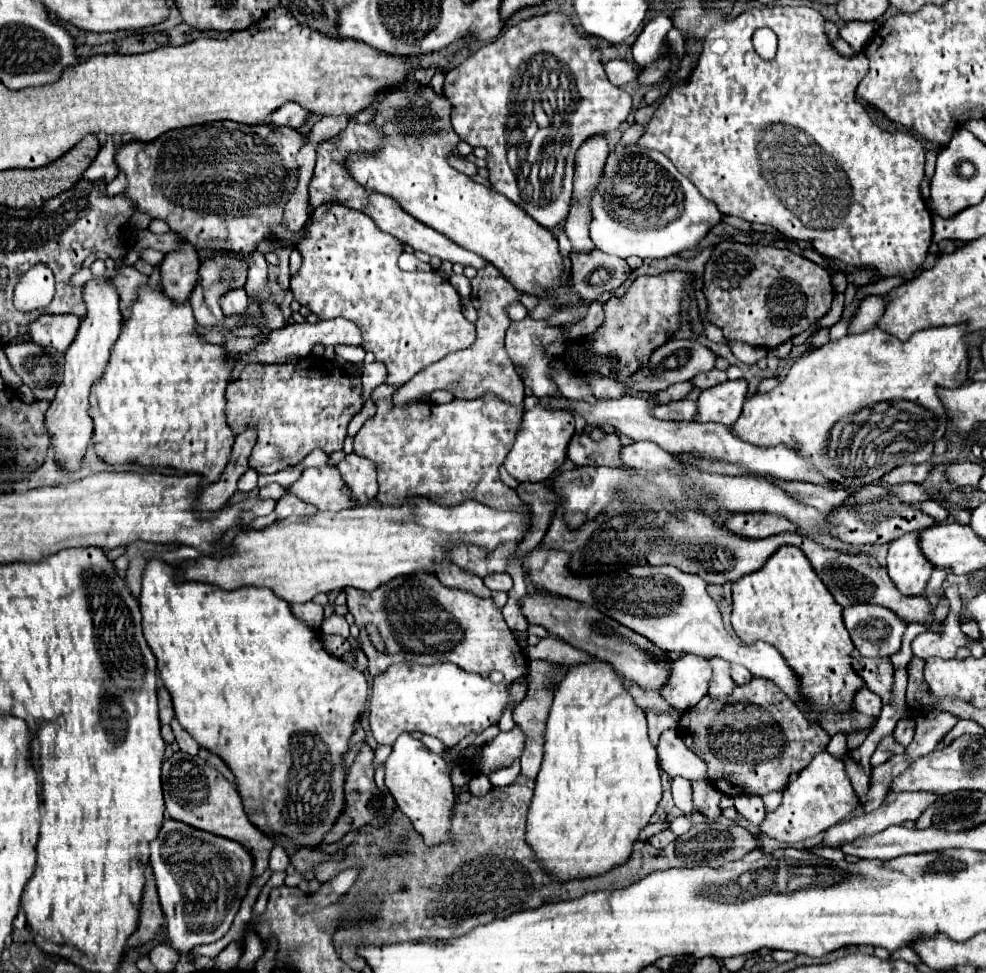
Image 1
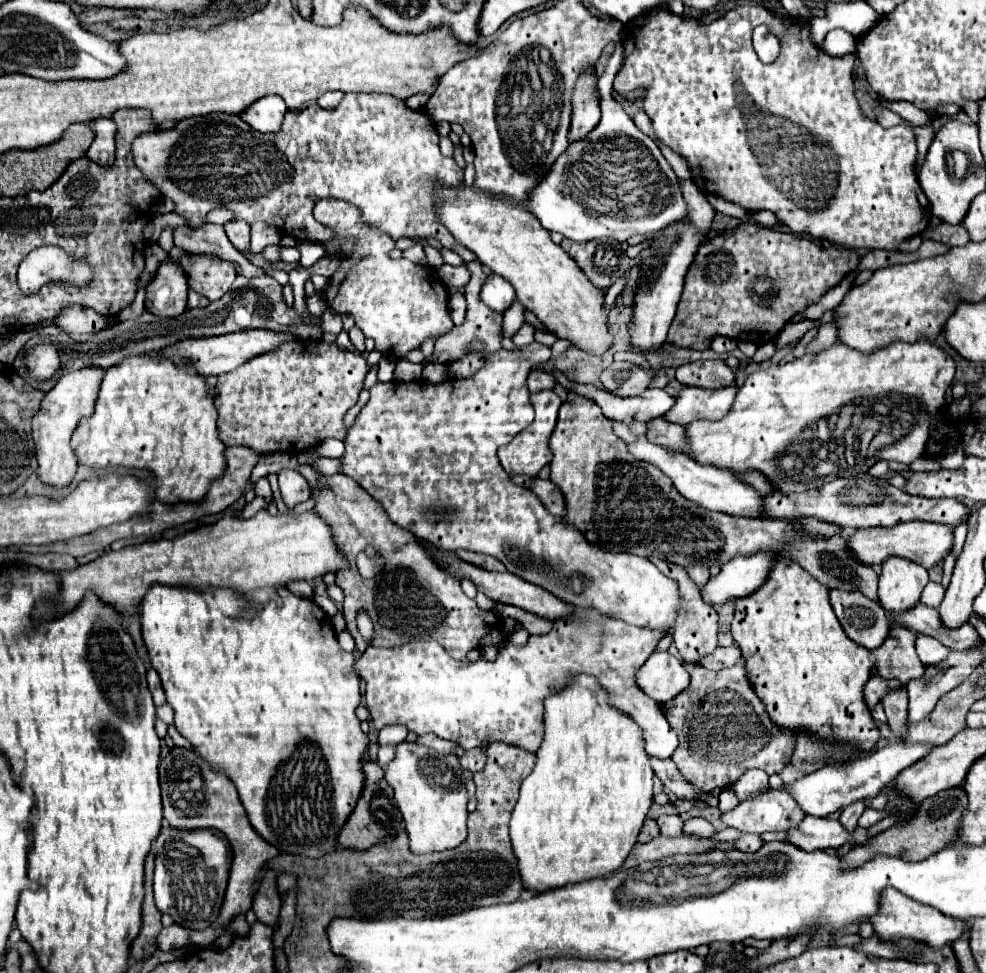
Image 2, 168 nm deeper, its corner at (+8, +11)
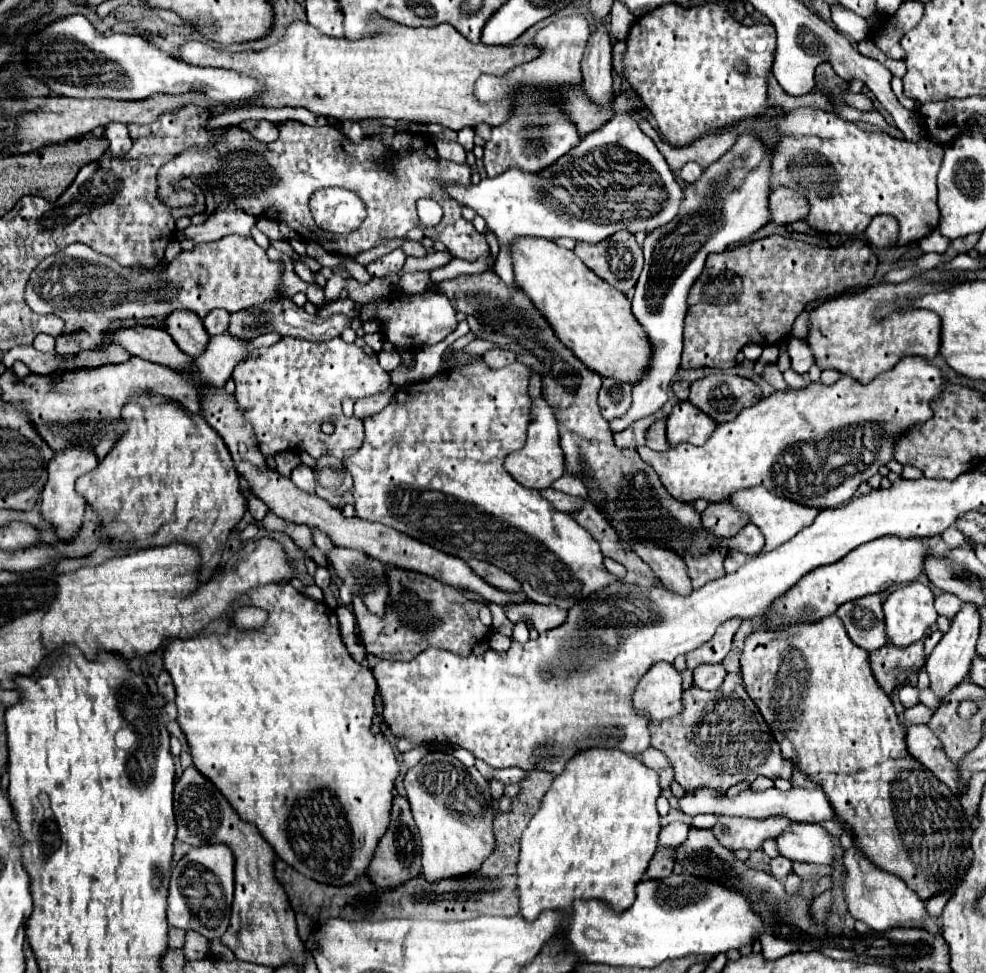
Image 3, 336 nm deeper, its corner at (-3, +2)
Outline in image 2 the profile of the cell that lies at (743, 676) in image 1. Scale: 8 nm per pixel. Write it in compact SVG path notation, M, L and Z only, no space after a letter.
M718 647L714 653L704 657L704 661L700 661L700 665L706 669L712 669L712 671L720 671L724 667L734 667L740 661L740 657L742 655L740 655L738 647L728 647L728 649Z

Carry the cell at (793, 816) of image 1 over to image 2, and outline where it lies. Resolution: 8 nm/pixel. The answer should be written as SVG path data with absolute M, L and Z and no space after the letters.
M764 791L758 797L738 803L732 811L720 815L726 827L734 827L744 833L766 833L766 831L788 831L804 819L804 811L796 805L788 791Z

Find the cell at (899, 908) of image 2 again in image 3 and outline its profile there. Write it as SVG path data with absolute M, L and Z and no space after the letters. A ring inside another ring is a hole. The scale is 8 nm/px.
M853 846L853 848L845 850L843 864L845 864L845 872L847 872L845 882L843 882L845 900L847 900L849 912L855 920L865 922L875 932L907 928L911 924L921 924L921 928L927 930L929 934L937 934L941 930L937 926L935 918L927 912L925 902L899 876L893 876L893 874L883 872L877 866L873 866L873 862L863 854L861 848ZM875 870L879 870L879 874L875 874Z

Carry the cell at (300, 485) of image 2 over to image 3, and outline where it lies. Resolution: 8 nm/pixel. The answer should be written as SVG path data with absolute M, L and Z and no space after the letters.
M301 464L301 466L297 466L297 468L293 470L291 480L293 480L293 484L295 484L299 490L303 490L303 492L307 492L307 494L315 494L317 480L315 480L313 470L307 468L305 464Z

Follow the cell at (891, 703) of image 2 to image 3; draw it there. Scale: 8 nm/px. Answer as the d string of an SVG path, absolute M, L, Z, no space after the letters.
M907 724L905 732L909 754L927 770L931 770L935 778L939 778L951 790L955 790L955 778L951 778L953 762L945 758L943 746L939 746L939 738L935 738L935 734L931 734L931 730L925 724Z

